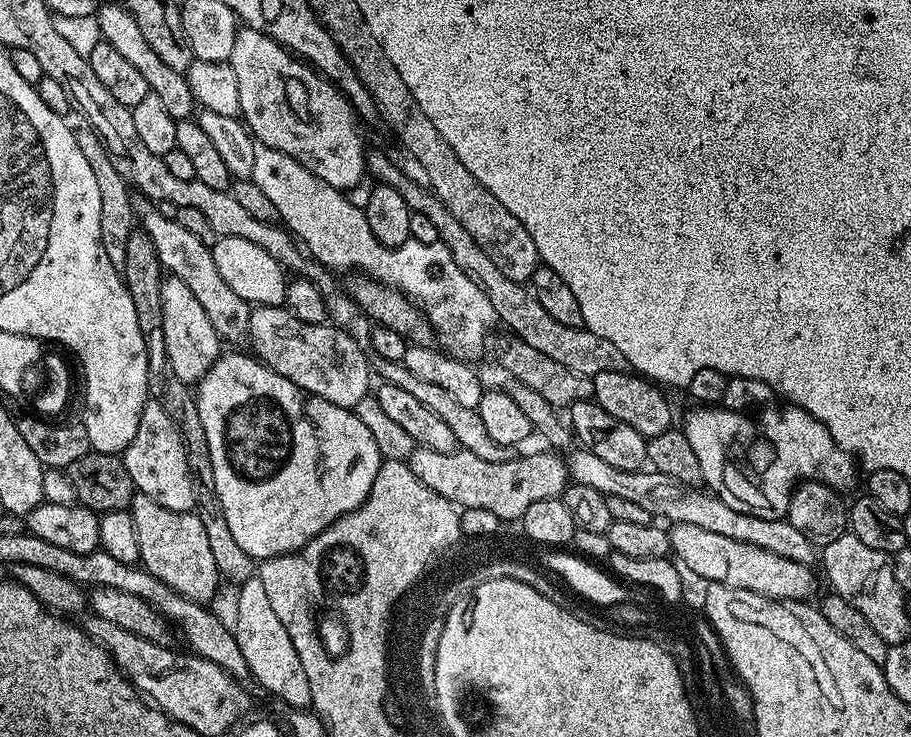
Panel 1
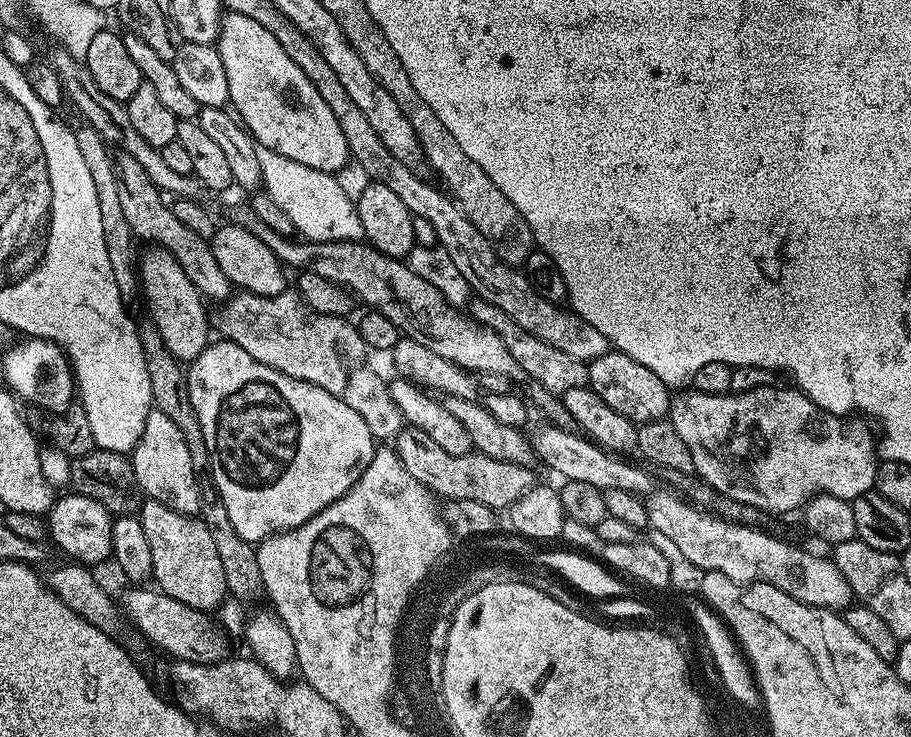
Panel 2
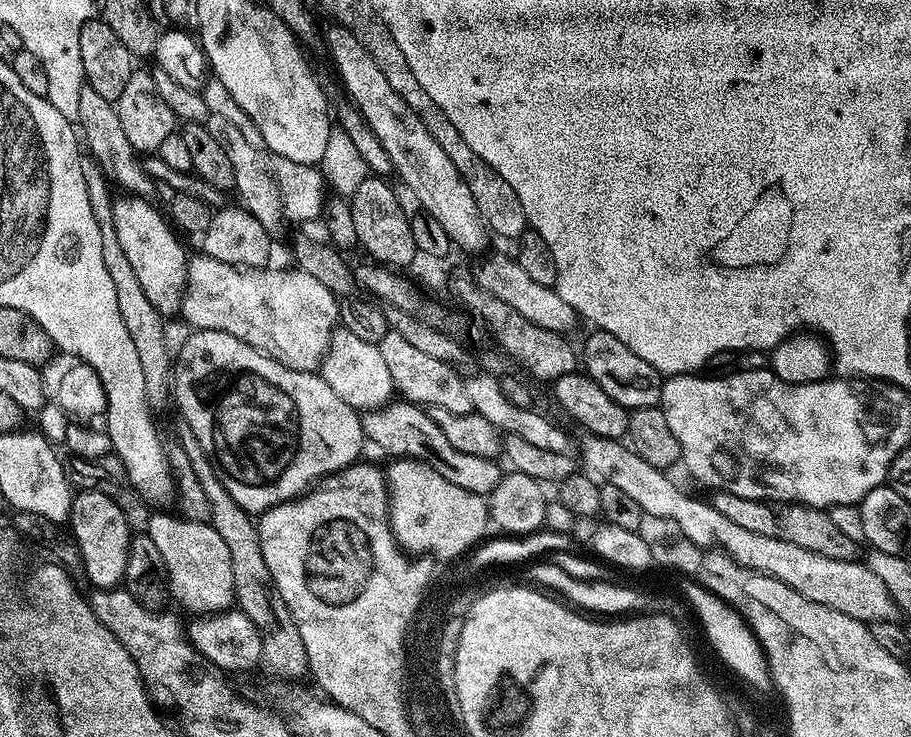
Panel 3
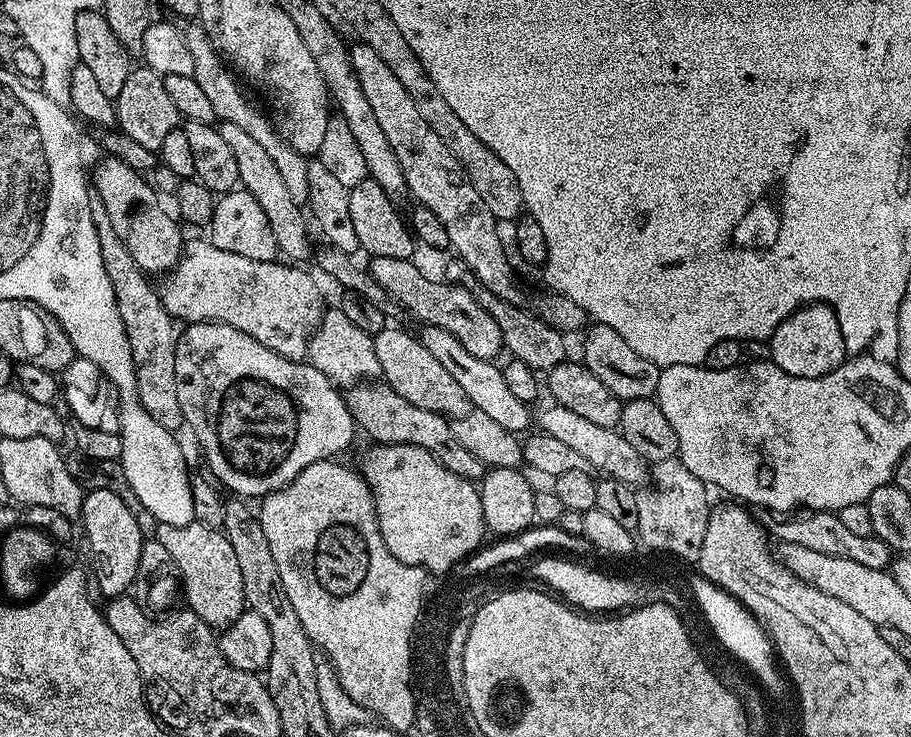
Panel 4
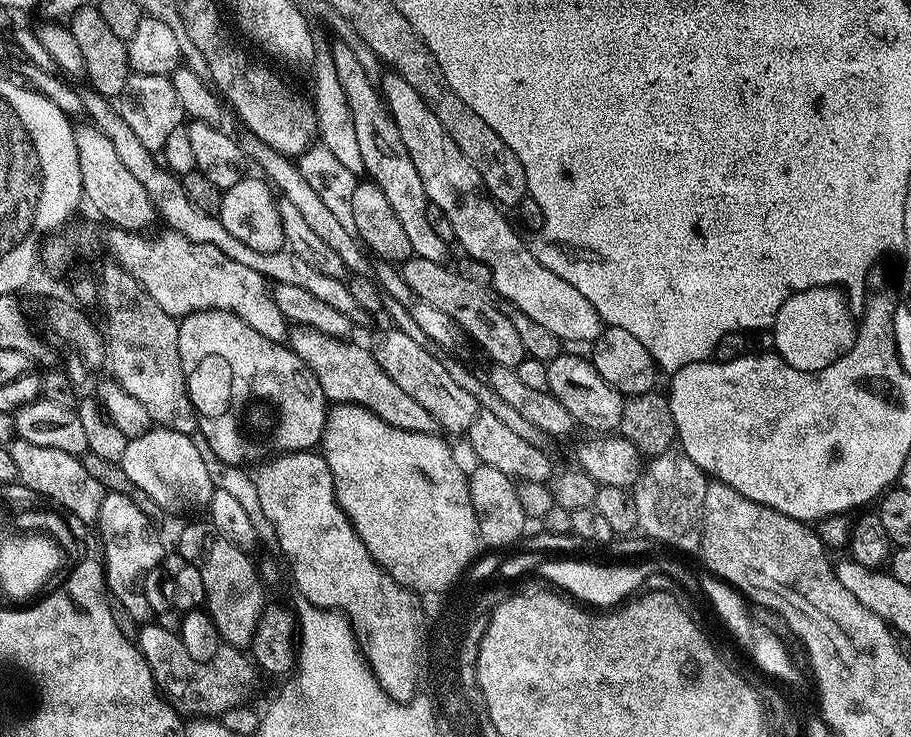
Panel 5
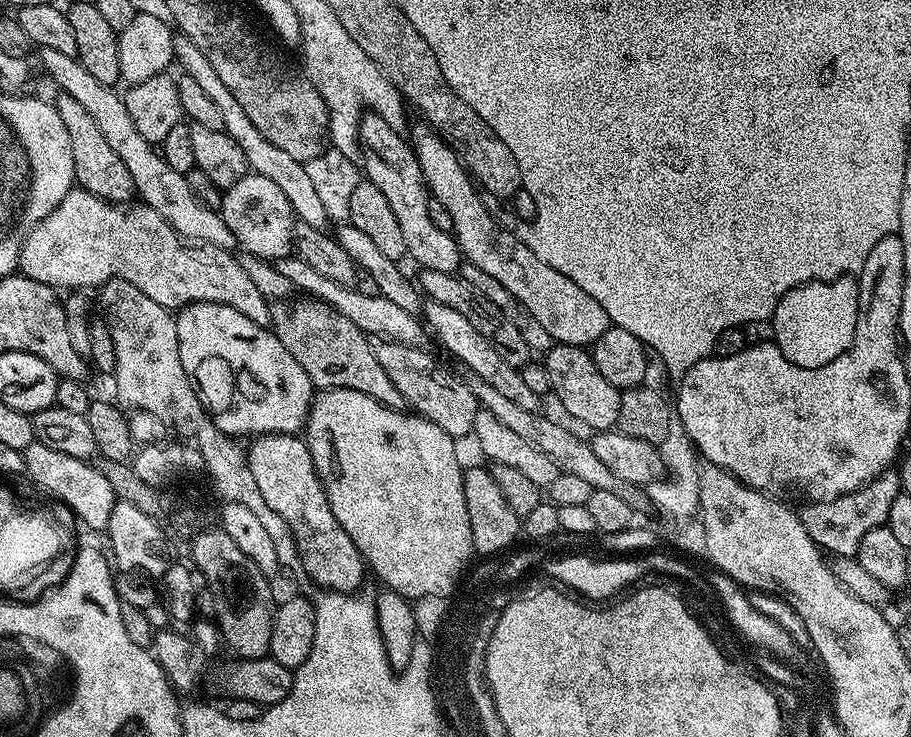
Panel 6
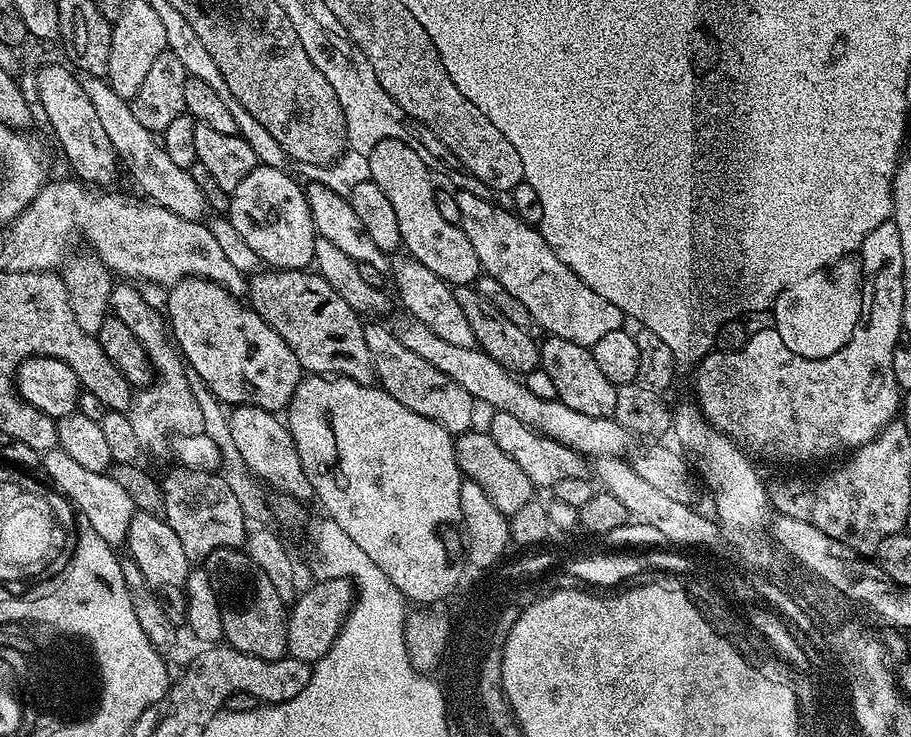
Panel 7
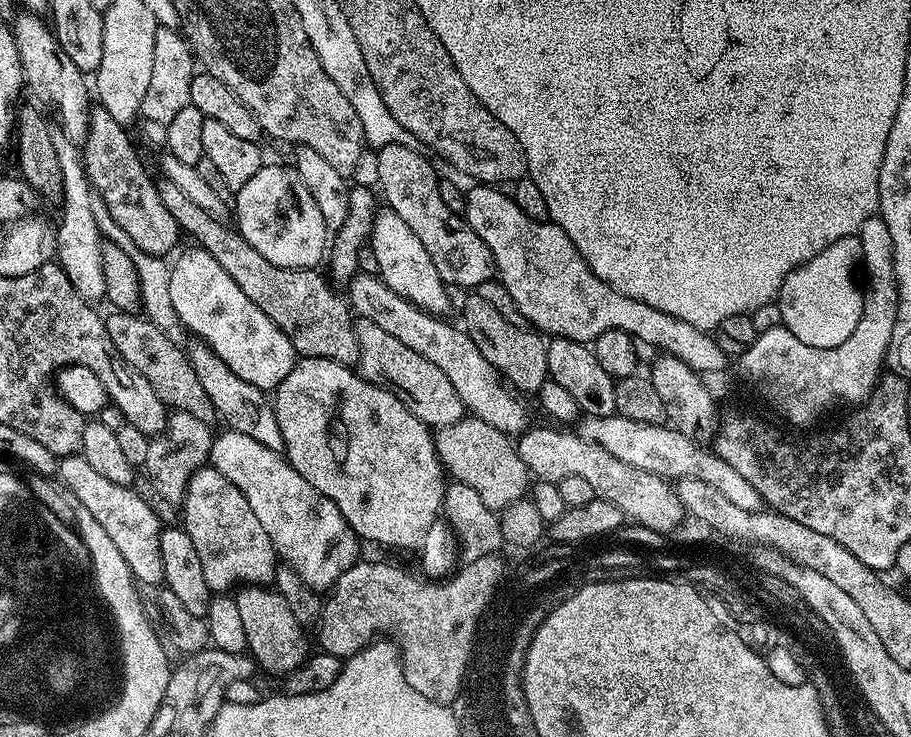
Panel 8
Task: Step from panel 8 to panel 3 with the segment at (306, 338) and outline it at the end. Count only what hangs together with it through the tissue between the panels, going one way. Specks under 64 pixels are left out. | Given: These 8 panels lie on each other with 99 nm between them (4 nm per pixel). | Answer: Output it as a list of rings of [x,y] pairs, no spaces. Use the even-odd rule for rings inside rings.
[[[407,402],[396,403],[386,404],[383,410],[363,413],[364,434],[369,445],[377,444],[382,451],[389,452],[389,457],[392,458],[420,460],[423,464],[429,464],[431,468],[438,470],[438,474],[442,474],[442,478],[454,482],[454,486],[462,486],[462,490],[470,490],[470,494],[487,497],[496,489],[502,475],[502,469],[499,468],[496,460],[478,458],[478,454],[462,454],[462,450],[454,450],[454,446],[450,446],[450,441],[446,439],[446,434],[438,430],[438,422],[434,422],[434,418],[430,418],[421,405]]]

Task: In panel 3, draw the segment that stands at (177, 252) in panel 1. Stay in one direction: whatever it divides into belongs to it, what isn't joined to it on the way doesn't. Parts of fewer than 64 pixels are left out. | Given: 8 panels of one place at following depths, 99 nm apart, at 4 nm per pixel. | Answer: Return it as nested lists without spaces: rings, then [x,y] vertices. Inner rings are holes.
[[[86,86],[82,90],[82,99],[78,105],[78,128],[87,151],[99,162],[104,174],[117,189],[120,187],[125,193],[140,199],[152,198],[151,195],[158,189],[157,183],[146,172],[143,159],[126,139],[126,133],[122,131],[122,122],[118,122],[116,105],[113,101],[102,98],[98,90]]]

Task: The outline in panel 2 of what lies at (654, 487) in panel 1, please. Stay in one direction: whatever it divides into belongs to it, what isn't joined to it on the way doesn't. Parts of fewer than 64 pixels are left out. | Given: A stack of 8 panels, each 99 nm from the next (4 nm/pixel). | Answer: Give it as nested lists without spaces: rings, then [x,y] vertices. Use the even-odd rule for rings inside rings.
[[[545,423],[536,433],[531,433],[532,449],[536,452],[536,459],[542,465],[553,468],[564,480],[574,482],[590,482],[590,486],[609,488],[610,490],[630,490],[637,494],[644,494],[653,485],[653,477],[644,473],[636,464],[627,464],[627,459],[621,455],[605,451],[599,444],[593,443],[588,436],[577,432],[555,428]]]

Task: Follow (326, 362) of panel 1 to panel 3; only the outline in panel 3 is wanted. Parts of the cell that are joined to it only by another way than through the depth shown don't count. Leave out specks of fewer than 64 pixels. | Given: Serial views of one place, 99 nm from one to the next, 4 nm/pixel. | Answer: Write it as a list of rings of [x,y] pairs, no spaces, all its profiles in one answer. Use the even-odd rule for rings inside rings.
[[[198,254],[189,259],[188,262],[188,286],[184,292],[184,306],[182,309],[182,317],[191,327],[196,330],[222,330],[222,334],[234,334],[234,338],[242,338],[242,342],[246,342],[246,346],[254,346],[254,350],[258,350],[262,354],[266,354],[270,358],[274,358],[282,366],[286,366],[290,370],[298,370],[299,372],[315,372],[319,373],[324,367],[324,357],[328,355],[328,348],[332,342],[332,336],[335,335],[340,321],[341,301],[335,292],[326,290],[326,286],[322,286],[322,282],[318,282],[318,278],[306,274],[295,266],[288,268],[272,268],[265,267],[263,270],[254,268],[235,268],[226,262],[218,262],[214,258]]]

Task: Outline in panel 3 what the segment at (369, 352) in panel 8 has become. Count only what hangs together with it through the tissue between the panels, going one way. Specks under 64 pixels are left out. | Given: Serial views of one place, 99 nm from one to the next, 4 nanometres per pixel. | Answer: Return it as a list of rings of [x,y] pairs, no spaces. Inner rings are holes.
[[[388,331],[379,342],[382,358],[390,370],[393,389],[400,392],[409,404],[419,404],[426,408],[442,406],[442,410],[450,410],[450,414],[466,414],[472,411],[472,403],[466,394],[465,379],[454,371],[446,362],[438,362],[433,357],[417,350],[412,343],[406,342],[402,334]]]

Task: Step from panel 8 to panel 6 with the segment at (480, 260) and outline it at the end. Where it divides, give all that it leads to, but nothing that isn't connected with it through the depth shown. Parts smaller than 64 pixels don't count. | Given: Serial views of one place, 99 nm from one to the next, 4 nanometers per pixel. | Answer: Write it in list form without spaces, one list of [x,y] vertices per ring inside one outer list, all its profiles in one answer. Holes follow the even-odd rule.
[[[365,114],[360,118],[360,146],[362,149],[362,172],[367,180],[382,190],[386,202],[394,209],[398,227],[402,229],[402,242],[406,242],[406,253],[420,263],[421,269],[442,270],[455,273],[462,263],[460,245],[456,237],[446,230],[438,230],[430,218],[428,197],[430,195],[416,150],[399,132],[395,132],[383,116]]]

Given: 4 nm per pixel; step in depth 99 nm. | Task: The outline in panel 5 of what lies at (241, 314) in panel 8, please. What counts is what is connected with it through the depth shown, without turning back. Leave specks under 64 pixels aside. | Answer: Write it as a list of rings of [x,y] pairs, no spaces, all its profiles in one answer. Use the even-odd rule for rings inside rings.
[[[222,310],[192,312],[179,321],[179,326],[178,354],[180,355],[180,365],[184,371],[184,381],[188,387],[188,397],[196,411],[198,431],[205,436],[206,442],[210,444],[210,449],[222,463],[235,466],[248,466],[246,464],[256,463],[259,465],[261,462],[267,462],[275,457],[285,456],[287,452],[306,452],[315,449],[323,441],[330,401],[324,397],[322,386],[318,386],[318,378],[314,378],[310,366],[306,366],[306,362],[302,362],[302,358],[298,358],[298,354],[294,354],[287,343],[262,338],[262,334],[258,334],[258,330],[246,326],[246,322],[242,322],[242,318],[238,318],[232,312],[223,312]]]

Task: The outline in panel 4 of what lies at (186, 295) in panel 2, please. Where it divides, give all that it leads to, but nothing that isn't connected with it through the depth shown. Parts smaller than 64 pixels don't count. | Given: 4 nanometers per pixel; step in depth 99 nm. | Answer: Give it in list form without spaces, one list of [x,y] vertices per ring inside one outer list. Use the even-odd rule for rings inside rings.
[[[105,155],[103,159],[97,166],[96,173],[91,173],[90,184],[98,194],[102,206],[106,206],[106,214],[110,214],[110,222],[114,225],[118,238],[122,238],[122,246],[130,250],[130,258],[134,258],[134,262],[138,262],[144,272],[171,272],[179,262],[182,251],[181,225],[174,219],[171,211],[168,213],[160,205],[155,190],[144,181],[146,179],[141,173],[131,169],[116,156]]]

